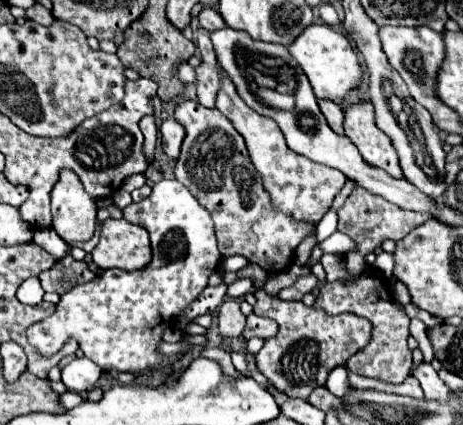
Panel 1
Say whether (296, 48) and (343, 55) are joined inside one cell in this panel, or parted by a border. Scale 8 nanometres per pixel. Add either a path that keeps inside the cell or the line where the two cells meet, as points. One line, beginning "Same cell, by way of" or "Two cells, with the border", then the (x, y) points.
Same cell, by way of (318, 55)

